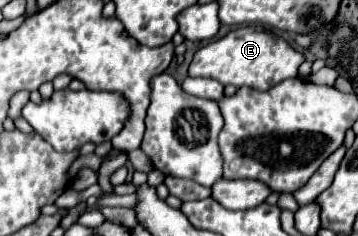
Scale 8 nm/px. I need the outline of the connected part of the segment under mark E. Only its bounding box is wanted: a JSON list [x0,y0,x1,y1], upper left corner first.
[188,25,304,89]

